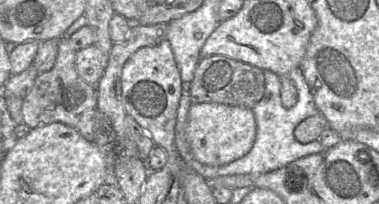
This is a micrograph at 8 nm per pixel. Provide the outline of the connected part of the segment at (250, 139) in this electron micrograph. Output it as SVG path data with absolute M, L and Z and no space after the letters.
M216 103L192 104L186 125L186 138L194 158L208 166L223 166L250 152L256 139L252 109Z

